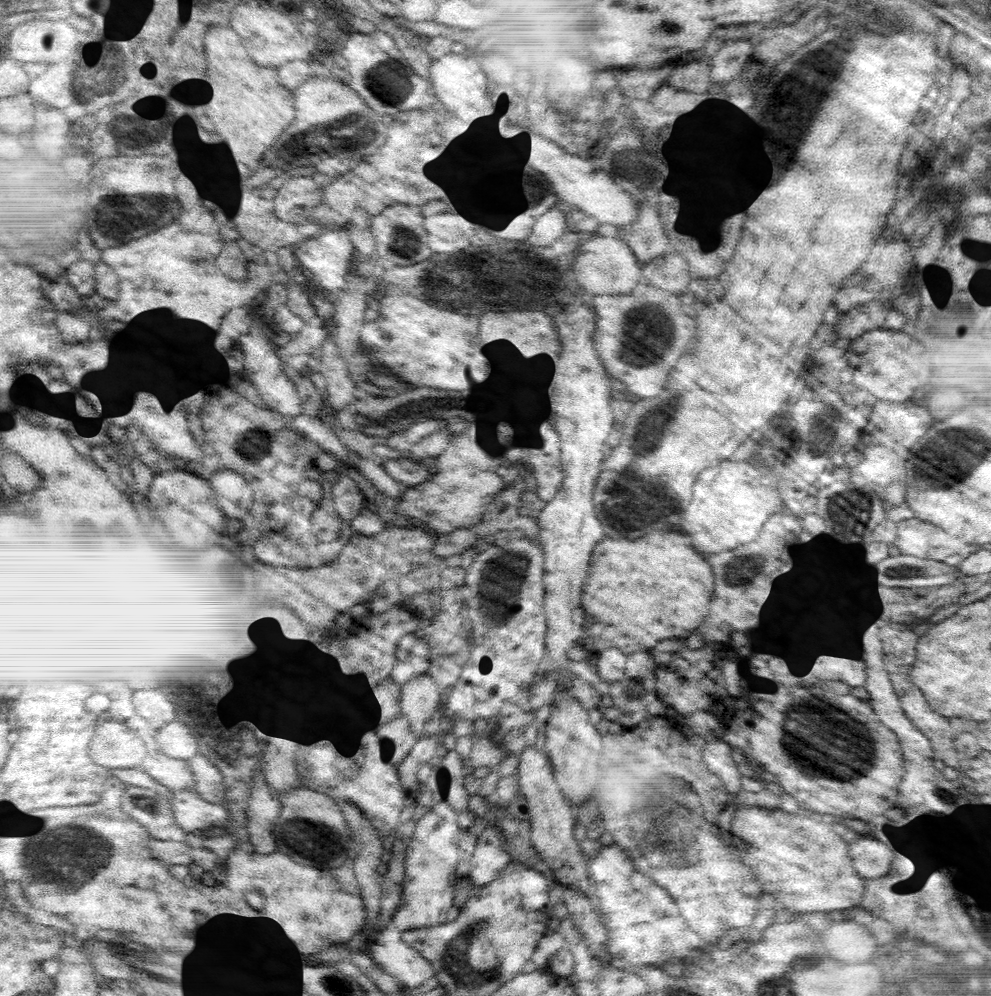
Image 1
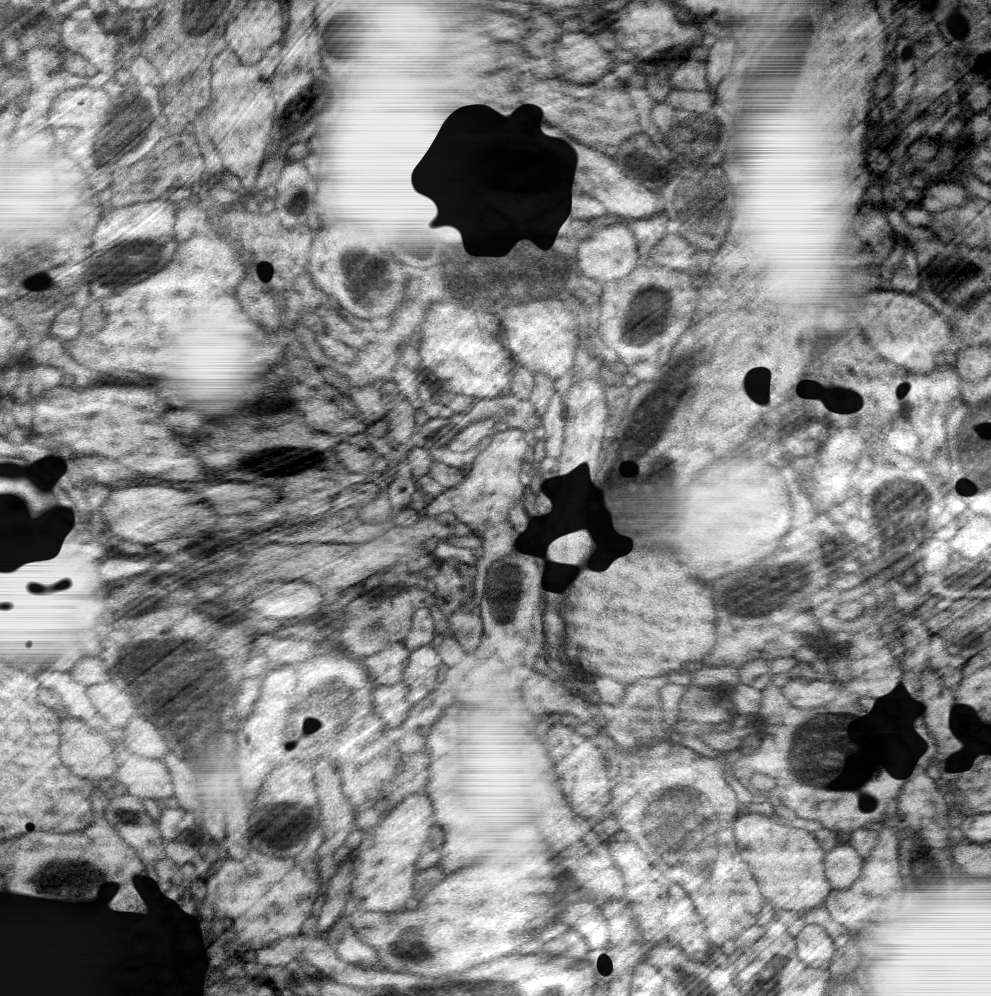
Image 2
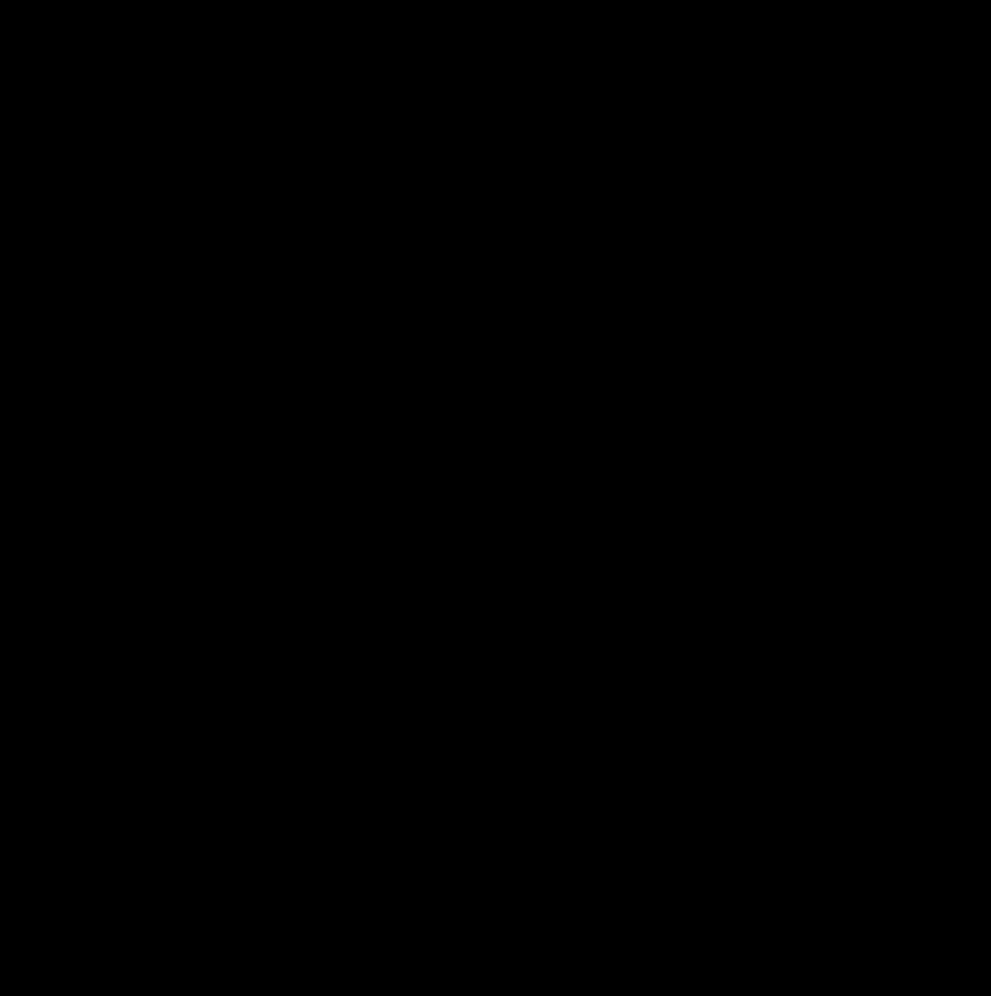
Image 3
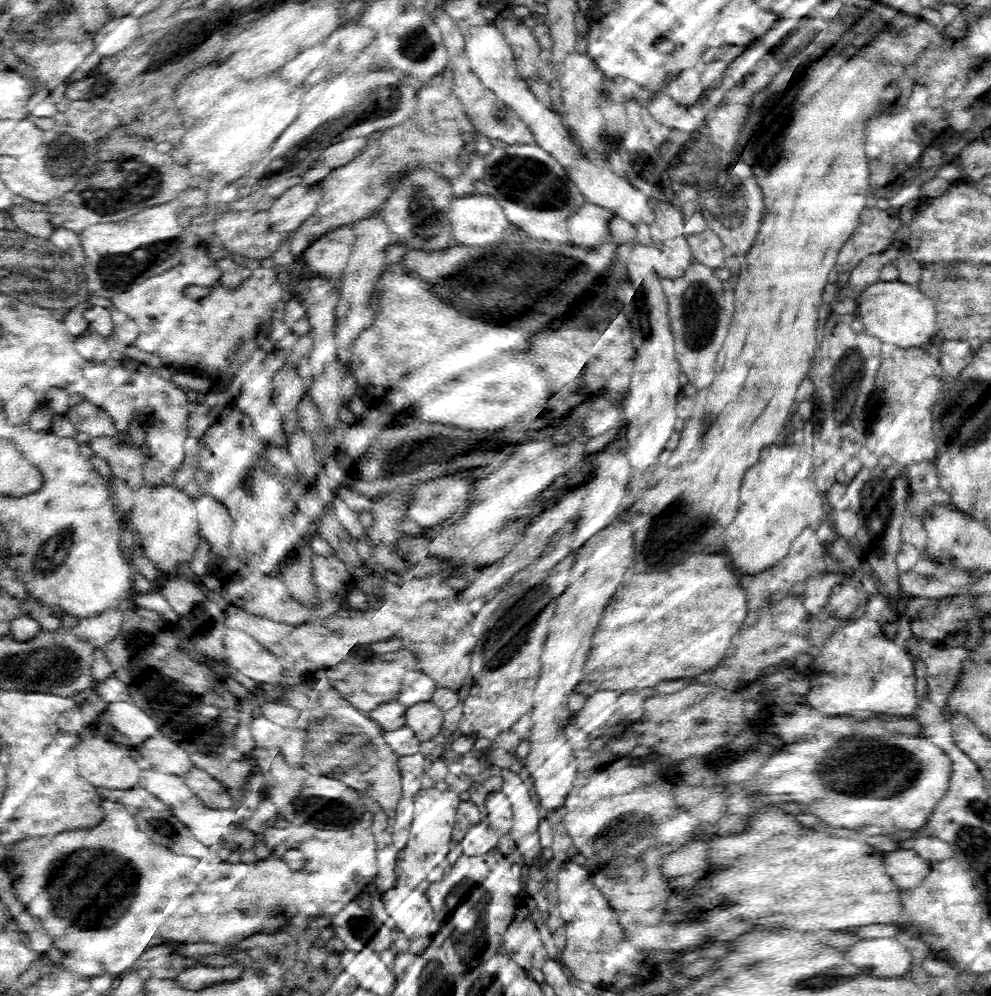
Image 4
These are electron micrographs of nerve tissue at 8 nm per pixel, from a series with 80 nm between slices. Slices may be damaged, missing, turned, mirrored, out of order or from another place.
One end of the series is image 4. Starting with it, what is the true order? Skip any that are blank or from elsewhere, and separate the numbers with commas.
4, 1, 2

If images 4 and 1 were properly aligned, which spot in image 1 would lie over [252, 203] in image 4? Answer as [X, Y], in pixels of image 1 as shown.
[254, 186]

